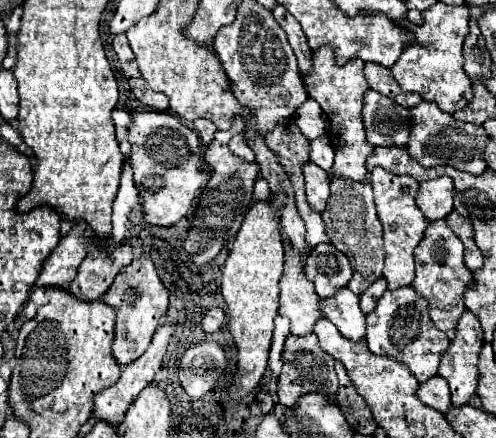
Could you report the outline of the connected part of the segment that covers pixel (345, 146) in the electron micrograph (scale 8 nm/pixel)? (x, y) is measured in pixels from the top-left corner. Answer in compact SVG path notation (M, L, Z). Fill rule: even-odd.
M320 48L312 54L312 72L304 76L304 84L308 96L314 98L328 118L328 138L336 148L336 162L332 166L334 176L344 176L350 180L364 180L366 178L366 158L372 154L374 146L366 140L364 124L360 118L360 110L364 104L364 92L368 90L368 82L364 78L364 62L352 60L344 66L334 62L334 52L330 48Z

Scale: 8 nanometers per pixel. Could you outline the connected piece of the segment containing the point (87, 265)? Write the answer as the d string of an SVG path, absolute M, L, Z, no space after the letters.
M128 244L116 246L112 252L90 250L78 266L78 276L66 290L84 302L94 302L112 286L116 274L132 260L134 256Z

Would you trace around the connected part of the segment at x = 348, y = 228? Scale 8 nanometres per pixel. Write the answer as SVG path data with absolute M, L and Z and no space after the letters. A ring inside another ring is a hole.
M330 178L330 197L328 206L322 212L326 232L330 242L346 254L350 266L354 270L348 288L354 294L362 294L374 280L382 276L384 266L384 248L382 248L382 226L376 216L374 198L372 198L372 185L368 178L364 182L344 182L344 178Z

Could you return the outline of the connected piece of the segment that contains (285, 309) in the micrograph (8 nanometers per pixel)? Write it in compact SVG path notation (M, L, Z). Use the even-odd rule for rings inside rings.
M284 246L286 262L280 278L280 314L290 320L290 332L294 336L306 336L312 332L318 318L322 318L318 306L320 296L314 292L312 282L304 278L304 264L300 256L294 256L290 246Z

